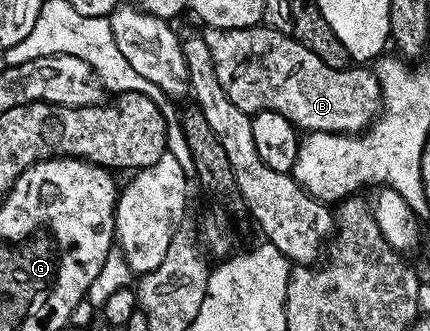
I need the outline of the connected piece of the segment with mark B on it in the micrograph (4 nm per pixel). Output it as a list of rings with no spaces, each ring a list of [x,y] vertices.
[[[267,25],[242,29],[204,27],[202,34],[206,49],[210,49],[210,61],[214,61],[214,73],[218,73],[218,85],[226,89],[226,97],[230,97],[238,109],[249,113],[273,111],[286,117],[286,121],[304,133],[329,131],[332,135],[351,136],[363,132],[381,113],[379,81],[375,70],[367,66],[349,65],[334,69],[316,54],[310,53],[310,49],[306,49],[306,45],[298,42],[289,32]]]

